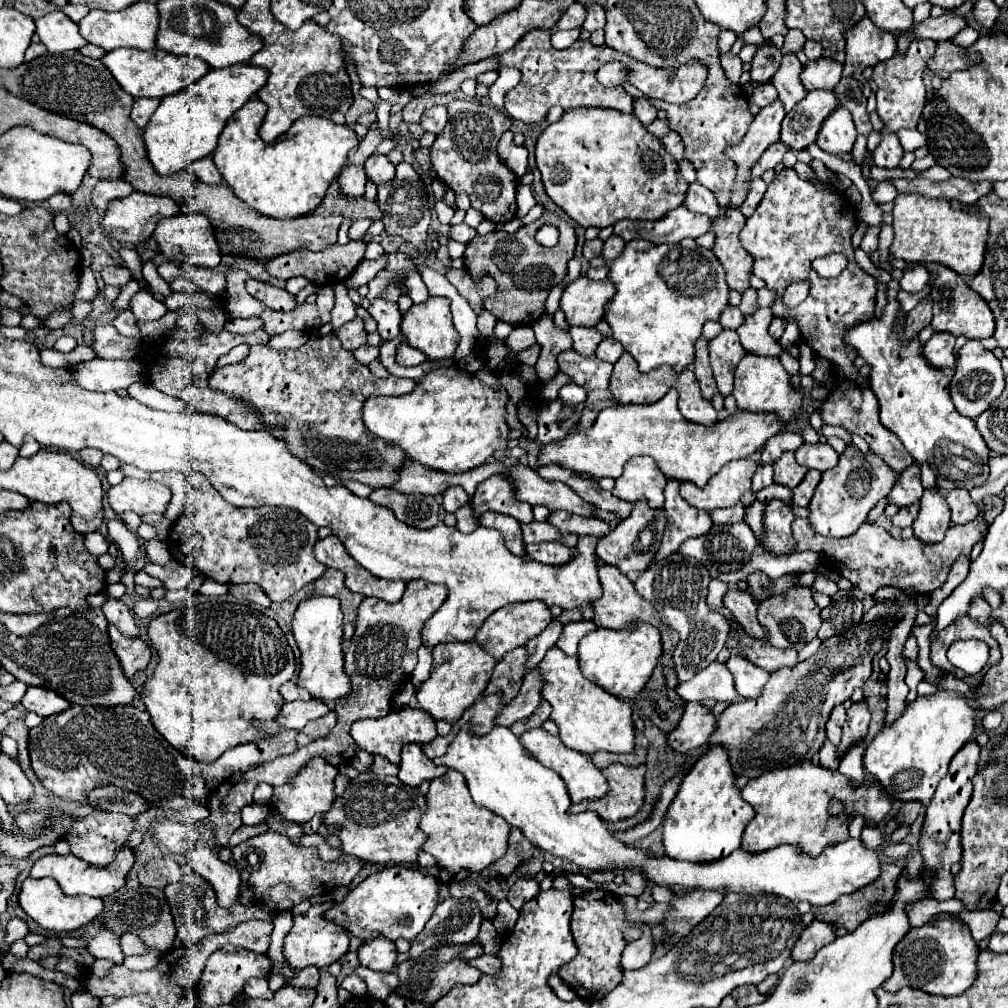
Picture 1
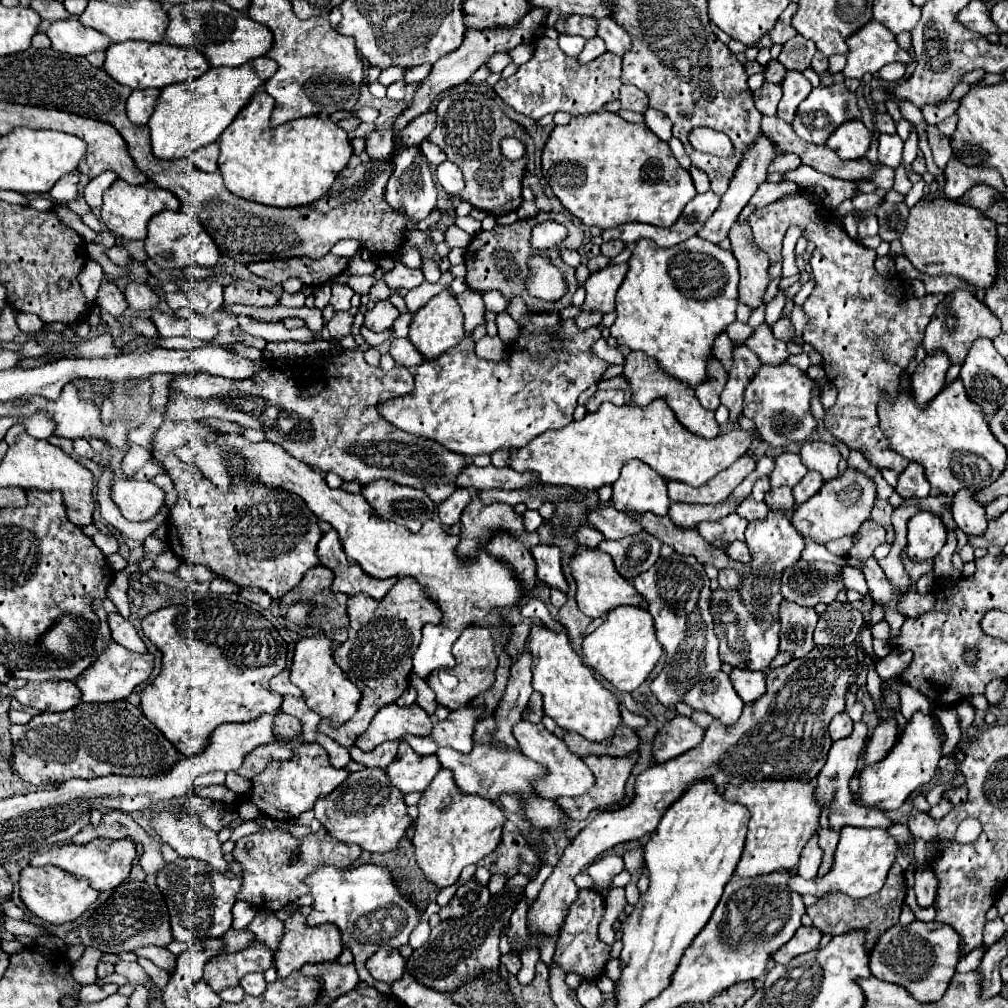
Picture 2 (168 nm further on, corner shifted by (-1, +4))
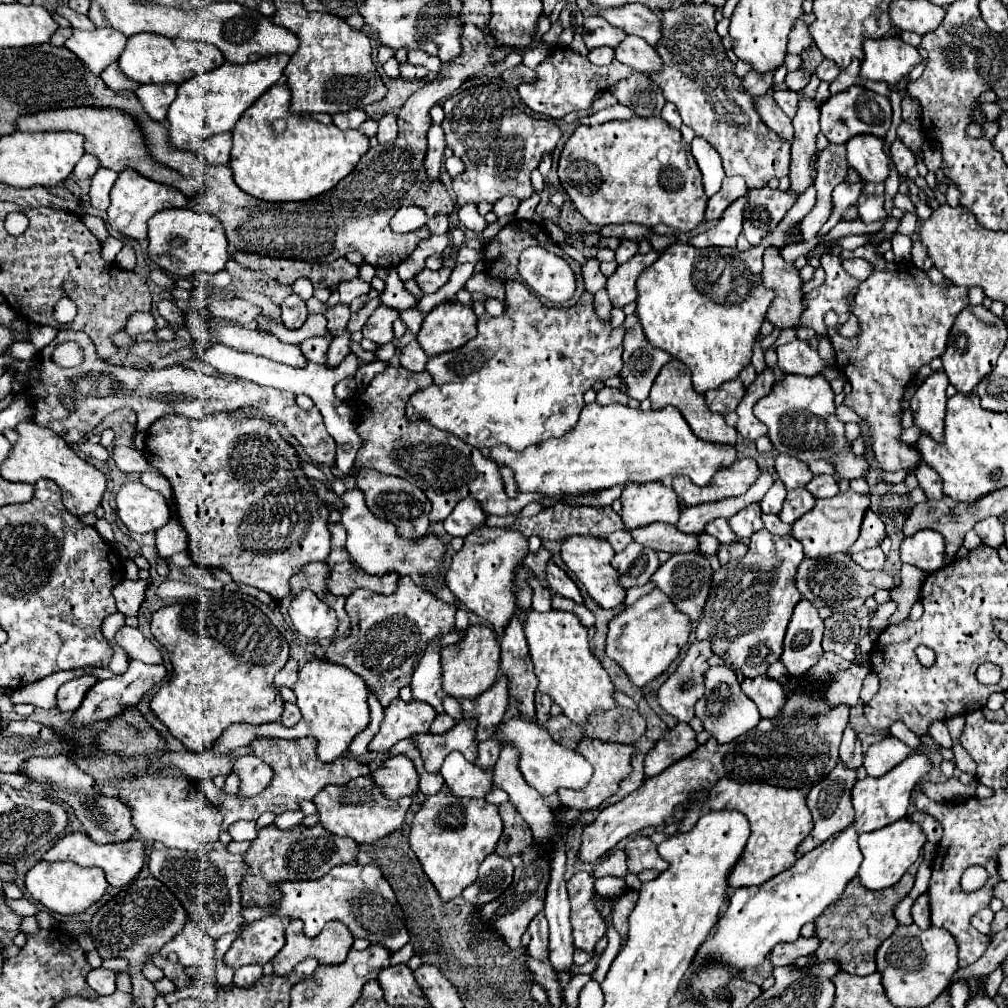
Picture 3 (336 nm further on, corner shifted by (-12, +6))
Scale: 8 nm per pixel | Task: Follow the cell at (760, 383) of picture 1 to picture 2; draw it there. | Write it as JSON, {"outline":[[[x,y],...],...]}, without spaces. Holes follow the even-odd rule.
{"outline":[[[782,363],[780,367],[760,365],[750,385],[744,391],[744,415],[750,417],[764,441],[770,445],[790,445],[794,441],[808,441],[816,421],[810,413],[812,381],[798,367]]]}

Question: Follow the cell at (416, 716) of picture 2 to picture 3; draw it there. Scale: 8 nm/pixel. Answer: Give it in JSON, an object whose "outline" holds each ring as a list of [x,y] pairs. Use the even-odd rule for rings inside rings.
{"outline":[[[397,697],[383,709],[383,723],[369,743],[369,751],[387,753],[397,741],[427,733],[435,715],[435,709],[423,701],[405,703]]]}

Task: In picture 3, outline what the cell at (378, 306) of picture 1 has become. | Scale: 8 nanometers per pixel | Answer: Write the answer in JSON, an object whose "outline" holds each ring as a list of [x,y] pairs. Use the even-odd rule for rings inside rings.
{"outline":[[[377,307],[375,313],[363,325],[363,337],[377,345],[391,343],[393,341],[393,321],[397,317],[399,317],[399,311],[389,309],[389,307]]]}

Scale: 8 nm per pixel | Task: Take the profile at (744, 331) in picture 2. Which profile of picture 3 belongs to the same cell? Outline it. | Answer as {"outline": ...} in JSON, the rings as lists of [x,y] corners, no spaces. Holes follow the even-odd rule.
{"outline":[[[761,337],[757,339],[757,343],[755,343],[755,349],[753,349],[753,359],[751,359],[751,365],[757,369],[757,375],[759,373],[763,373],[763,369],[765,369],[765,359],[763,359],[763,349],[761,349],[761,345],[759,345],[759,341],[761,341]]]}

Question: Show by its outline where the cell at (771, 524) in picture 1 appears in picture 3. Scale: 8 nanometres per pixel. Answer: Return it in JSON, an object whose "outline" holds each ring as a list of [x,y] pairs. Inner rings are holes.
{"outline":[[[767,529],[757,531],[749,541],[749,551],[741,559],[731,559],[727,565],[721,565],[713,571],[711,593],[705,601],[703,617],[697,621],[695,639],[697,641],[711,641],[715,655],[721,657],[725,663],[731,663],[741,669],[743,677],[751,679],[763,675],[771,663],[775,663],[783,653],[783,637],[787,623],[795,605],[801,601],[801,593],[795,587],[795,573],[799,563],[803,561],[803,547],[793,535],[773,535]]]}

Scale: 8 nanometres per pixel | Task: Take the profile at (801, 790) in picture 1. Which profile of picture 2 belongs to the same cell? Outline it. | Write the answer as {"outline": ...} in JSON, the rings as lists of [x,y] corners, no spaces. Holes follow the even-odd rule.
{"outline":[[[764,779],[760,783],[728,785],[724,799],[742,803],[752,811],[748,839],[742,859],[736,867],[740,877],[756,877],[778,869],[796,869],[806,843],[820,831],[820,803],[816,803],[816,787],[800,783],[800,779]]]}

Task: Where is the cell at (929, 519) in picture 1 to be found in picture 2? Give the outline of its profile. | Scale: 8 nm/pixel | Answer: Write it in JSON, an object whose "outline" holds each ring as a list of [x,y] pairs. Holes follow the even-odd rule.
{"outline":[[[920,511],[908,521],[908,557],[922,561],[934,559],[944,547],[946,527],[932,511]]]}

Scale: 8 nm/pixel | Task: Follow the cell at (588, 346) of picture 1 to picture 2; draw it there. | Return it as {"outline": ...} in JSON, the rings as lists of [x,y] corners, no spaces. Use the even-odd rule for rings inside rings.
{"outline":[[[580,313],[576,319],[576,325],[580,327],[580,329],[590,329],[590,327],[598,327],[600,325],[600,321],[602,321],[602,313]]]}

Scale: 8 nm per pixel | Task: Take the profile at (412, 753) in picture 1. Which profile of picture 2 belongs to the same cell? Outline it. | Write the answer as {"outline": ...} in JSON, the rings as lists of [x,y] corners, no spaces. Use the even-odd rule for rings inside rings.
{"outline":[[[402,741],[398,747],[398,757],[392,765],[388,765],[386,773],[400,791],[412,793],[424,791],[440,769],[442,767],[434,755],[432,757],[416,755],[416,751],[412,751],[412,747],[408,747],[408,743]]]}

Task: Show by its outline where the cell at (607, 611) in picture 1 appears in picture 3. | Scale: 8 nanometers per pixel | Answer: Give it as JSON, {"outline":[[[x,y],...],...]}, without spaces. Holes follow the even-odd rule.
{"outline":[[[571,535],[563,539],[561,545],[561,559],[563,563],[579,577],[579,581],[585,585],[589,595],[599,603],[603,609],[613,609],[625,599],[625,589],[617,583],[617,571],[611,567],[615,551],[605,539],[599,537],[583,537],[583,535]]]}

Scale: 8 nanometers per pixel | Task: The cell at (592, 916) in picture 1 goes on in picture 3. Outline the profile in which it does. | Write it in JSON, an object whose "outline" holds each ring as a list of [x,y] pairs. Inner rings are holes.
{"outline":[[[587,871],[575,873],[567,881],[567,891],[569,891],[569,901],[571,901],[571,927],[573,927],[573,943],[575,947],[593,953],[595,943],[605,935],[605,921],[599,915],[593,897],[593,875]]]}

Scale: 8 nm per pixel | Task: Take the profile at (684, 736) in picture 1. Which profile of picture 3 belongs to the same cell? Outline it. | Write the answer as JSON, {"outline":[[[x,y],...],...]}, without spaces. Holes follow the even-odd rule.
{"outline":[[[675,725],[671,731],[657,741],[657,745],[645,757],[645,779],[651,779],[663,773],[669,765],[687,757],[697,749],[695,731],[689,725]]]}

